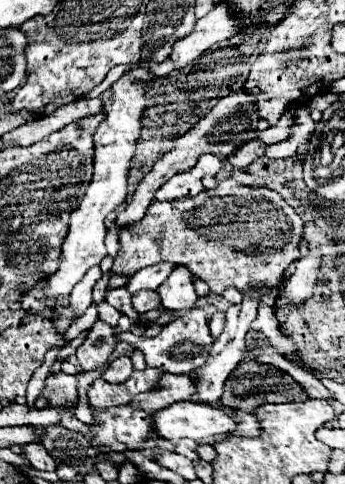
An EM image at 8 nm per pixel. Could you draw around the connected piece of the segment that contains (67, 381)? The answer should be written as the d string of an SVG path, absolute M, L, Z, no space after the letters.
M52 371L46 377L46 385L42 391L42 397L48 399L48 405L60 407L60 425L66 429L78 431L78 425L84 425L78 421L70 411L72 405L76 405L76 375L68 375L64 371Z

